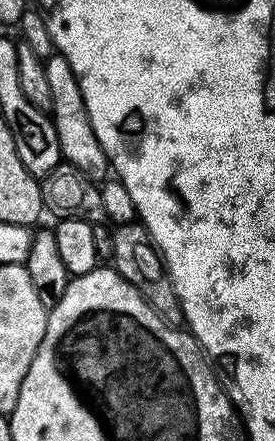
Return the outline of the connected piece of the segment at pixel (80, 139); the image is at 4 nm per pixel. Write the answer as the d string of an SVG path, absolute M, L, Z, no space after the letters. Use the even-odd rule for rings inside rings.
M54 54L44 61L47 87L51 90L51 106L49 112L55 126L55 134L59 138L59 150L64 163L70 164L75 171L82 172L91 181L101 182L110 175L111 165L103 146L99 146L99 138L95 138L95 126L91 126L91 118L87 114L87 106L83 102L83 90L79 90L79 82L67 62L67 58Z

